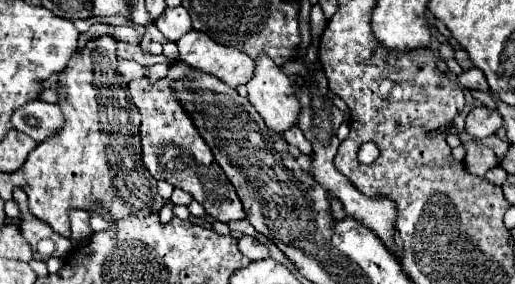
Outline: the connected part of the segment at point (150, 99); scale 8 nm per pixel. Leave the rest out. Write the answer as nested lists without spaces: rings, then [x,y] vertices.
[[[175,62],[175,64],[171,64],[169,76],[155,84],[149,84],[147,78],[129,82],[131,98],[143,116],[143,122],[141,122],[143,162],[155,180],[167,180],[173,186],[185,190],[215,220],[221,220],[221,222],[243,220],[247,214],[241,206],[241,200],[239,200],[233,184],[229,182],[229,178],[225,176],[221,166],[215,162],[209,146],[203,142],[203,138],[199,136],[191,118],[181,108],[173,90],[169,88],[171,82],[185,78],[187,68],[189,66],[185,62]]]

